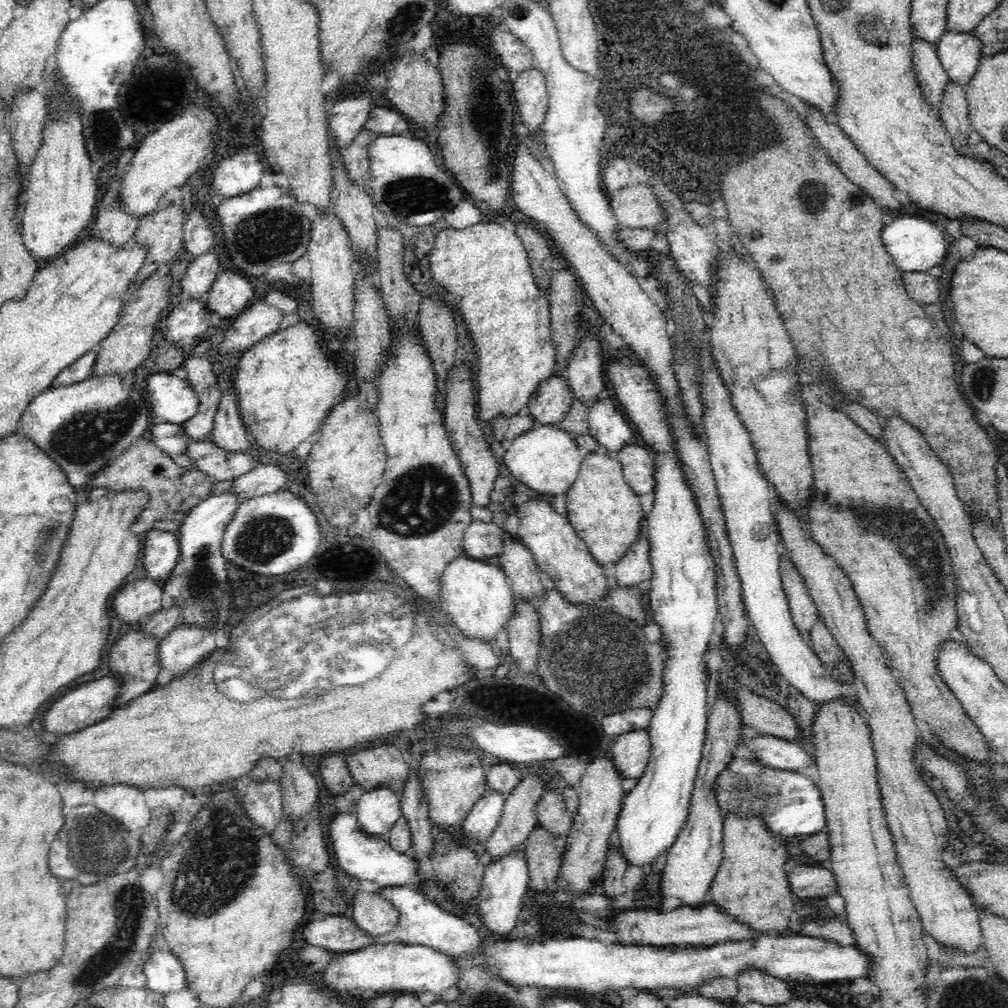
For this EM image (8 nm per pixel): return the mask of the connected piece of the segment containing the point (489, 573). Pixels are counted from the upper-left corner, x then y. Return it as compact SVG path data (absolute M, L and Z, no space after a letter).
M465 554L450 560L448 566L444 568L440 578L441 600L446 602L444 612L452 614L451 620L466 638L478 638L493 644L498 633L507 628L518 596L506 583L504 573L494 564Z

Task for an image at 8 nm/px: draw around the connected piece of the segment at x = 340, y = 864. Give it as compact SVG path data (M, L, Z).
M353 811L338 812L330 818L328 838L330 838L330 846L332 846L333 865L338 872L378 883L381 888L404 887L404 884L418 886L418 882L424 882L418 872L418 864L414 864L412 858L398 854L385 837L374 836L374 834L362 830Z

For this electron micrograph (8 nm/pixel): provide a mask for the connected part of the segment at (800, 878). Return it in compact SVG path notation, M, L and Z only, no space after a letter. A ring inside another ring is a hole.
M817 865L794 866L789 870L790 889L800 898L823 897L838 892L834 873Z

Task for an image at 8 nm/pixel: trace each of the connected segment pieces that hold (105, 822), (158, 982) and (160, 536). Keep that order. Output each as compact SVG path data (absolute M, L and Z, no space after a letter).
M90 800L90 804L78 804L77 807L73 807L66 812L65 824L52 842L49 855L49 871L59 880L74 880L88 886L100 882L106 875L116 875L129 871L131 868L140 868L138 854L140 852L146 854L146 848L142 848L142 835L142 828L130 832L130 830L124 829L118 821L110 819L102 810L96 808L94 800Z
M159 951L150 956L143 968L146 988L162 995L180 992L187 986L180 959L170 952Z
M158 529L148 531L145 538L144 560L146 578L164 579L177 563L179 542L177 532L166 532Z

